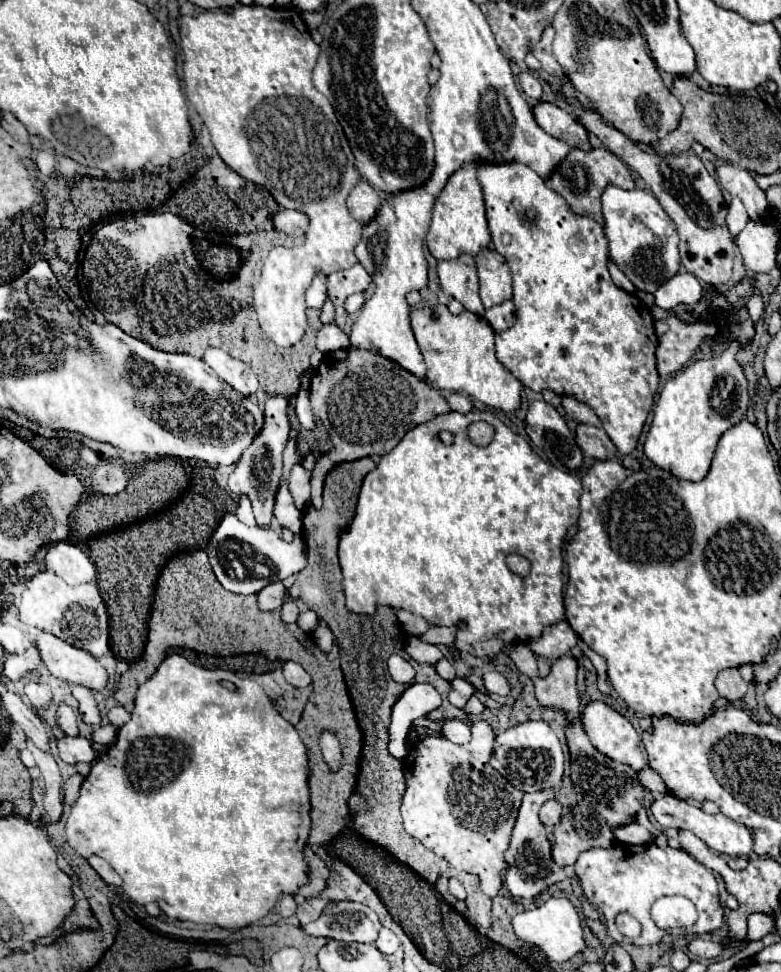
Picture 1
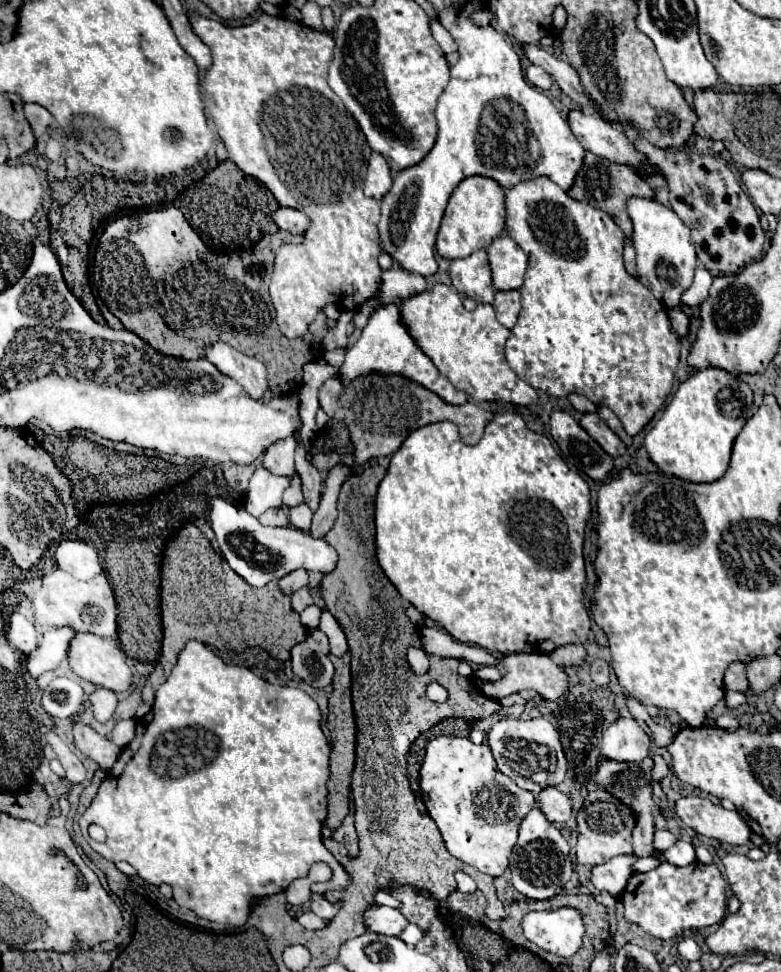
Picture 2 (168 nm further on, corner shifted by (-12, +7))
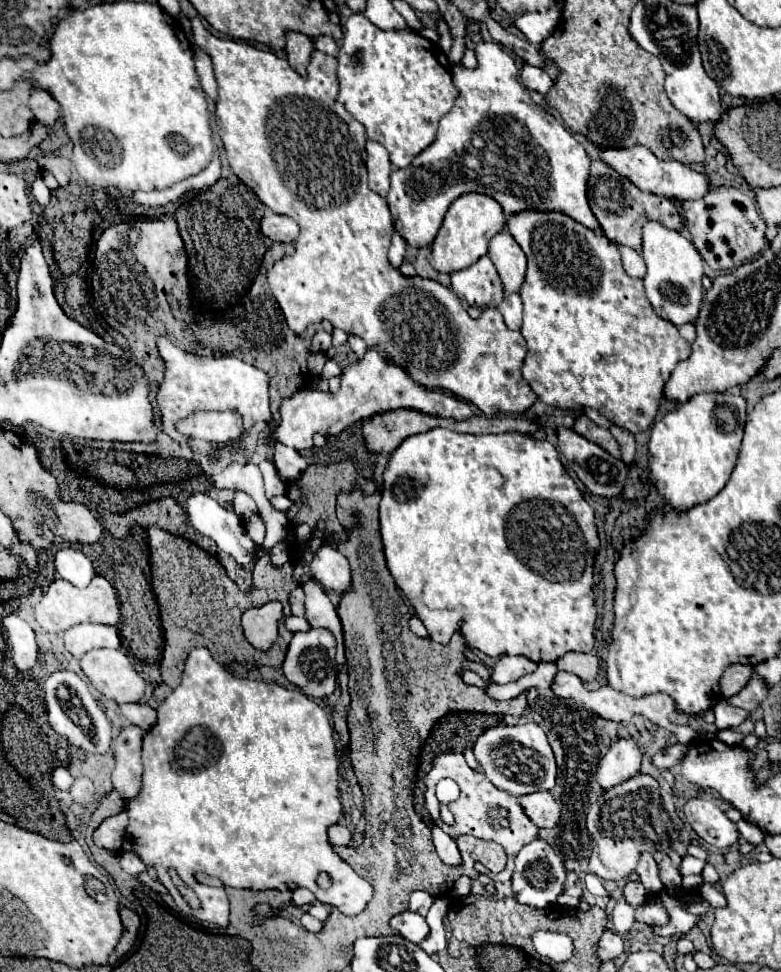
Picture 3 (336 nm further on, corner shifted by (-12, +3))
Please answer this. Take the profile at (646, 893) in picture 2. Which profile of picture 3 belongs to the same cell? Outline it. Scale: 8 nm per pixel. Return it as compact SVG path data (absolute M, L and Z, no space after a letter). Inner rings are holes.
M661 891L657 895L657 899L661 903L665 903L665 907L669 909L669 923L663 925L663 927L653 927L653 931L657 935L663 935L663 937L679 937L679 935L685 935L691 931L693 925L697 925L699 921L699 915L691 915L687 913L683 907L681 907L681 899L677 895L671 895L669 891Z

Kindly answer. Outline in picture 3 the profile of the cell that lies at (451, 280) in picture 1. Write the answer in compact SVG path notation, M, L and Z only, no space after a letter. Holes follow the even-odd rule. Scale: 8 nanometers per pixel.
M487 255L471 267L451 273L451 283L457 297L471 307L499 307L505 297L501 277Z

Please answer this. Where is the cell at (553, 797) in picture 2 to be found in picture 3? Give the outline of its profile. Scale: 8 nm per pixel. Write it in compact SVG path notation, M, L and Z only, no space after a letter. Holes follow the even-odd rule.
M549 791L523 795L519 797L519 805L537 827L555 827L561 819L561 809Z

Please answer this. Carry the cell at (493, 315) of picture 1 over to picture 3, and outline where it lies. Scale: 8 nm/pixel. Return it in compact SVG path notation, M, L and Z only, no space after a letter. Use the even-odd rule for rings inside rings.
M511 293L503 299L503 303L499 305L499 311L505 319L505 325L509 329L519 329L521 327L521 317L523 317L523 305L521 305L521 297L517 293Z

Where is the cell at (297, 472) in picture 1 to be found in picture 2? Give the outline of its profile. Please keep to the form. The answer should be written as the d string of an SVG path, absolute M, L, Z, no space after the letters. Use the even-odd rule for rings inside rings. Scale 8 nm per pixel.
M305 457L295 459L295 467L297 473L301 475L303 481L303 495L305 495L305 503L311 507L311 511L315 511L319 507L319 499L321 499L321 475L315 469L315 465L311 465Z

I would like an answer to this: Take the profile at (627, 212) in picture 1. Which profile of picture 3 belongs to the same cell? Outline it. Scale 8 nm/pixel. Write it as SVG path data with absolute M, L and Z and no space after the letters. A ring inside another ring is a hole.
M649 221L643 227L643 259L647 263L647 275L643 283L653 311L659 317L671 321L675 327L693 323L703 301L703 257L695 245L679 231L669 231L663 225Z

